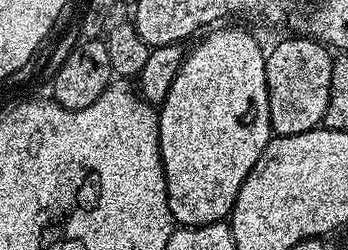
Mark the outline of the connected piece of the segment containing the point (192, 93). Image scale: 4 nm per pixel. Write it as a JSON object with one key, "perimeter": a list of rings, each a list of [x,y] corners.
{"perimeter":[[[228,26],[209,31],[203,37],[205,40],[181,59],[178,74],[158,108],[168,205],[173,221],[189,228],[218,224],[231,217],[242,182],[246,182],[250,170],[254,170],[254,162],[262,158],[262,150],[266,150],[274,135],[266,86],[265,49],[260,49],[259,42],[246,29],[224,27]]]}

